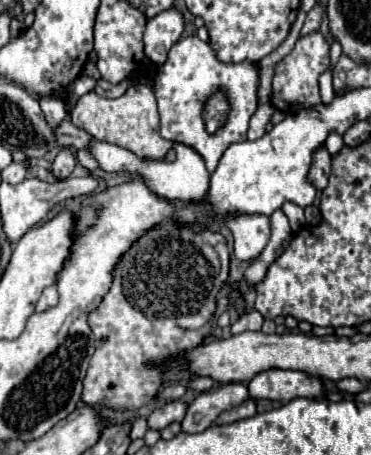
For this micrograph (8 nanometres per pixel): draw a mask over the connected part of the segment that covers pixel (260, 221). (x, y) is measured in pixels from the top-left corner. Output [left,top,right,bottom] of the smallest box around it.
[226,215,270,261]

